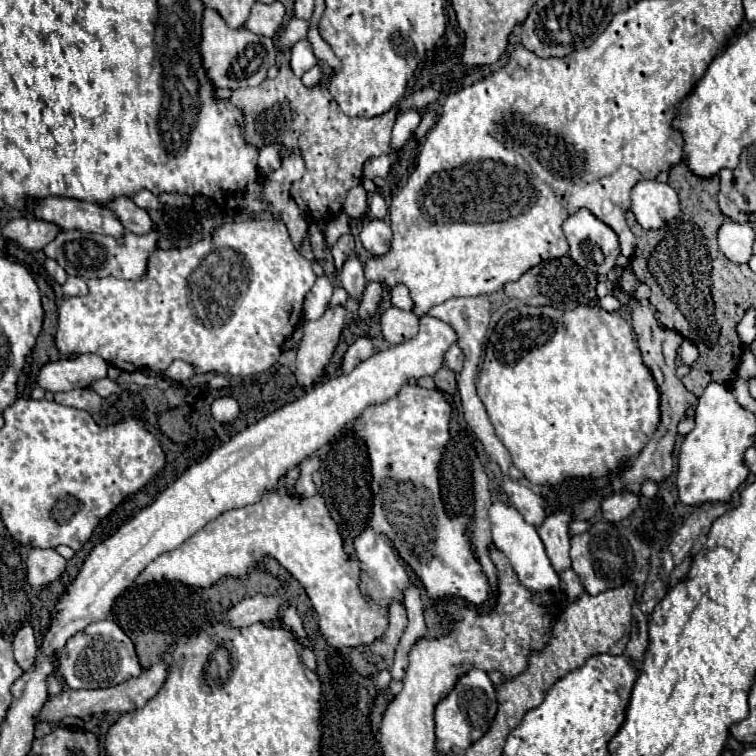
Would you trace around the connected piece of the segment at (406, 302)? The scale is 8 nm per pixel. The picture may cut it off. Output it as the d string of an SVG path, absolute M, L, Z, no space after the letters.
M399 284L396 288L392 288L391 292L392 304L394 304L394 306L398 306L400 310L412 310L414 302L412 302L412 298L408 296L409 291L406 290L406 286Z

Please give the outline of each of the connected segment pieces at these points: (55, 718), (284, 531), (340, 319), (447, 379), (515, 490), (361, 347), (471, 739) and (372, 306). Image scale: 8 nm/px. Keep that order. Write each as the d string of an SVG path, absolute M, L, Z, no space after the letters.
M162 658L150 670L144 670L142 676L132 678L132 680L122 682L122 684L112 686L112 688L104 688L104 690L62 690L60 694L46 698L42 710L36 716L36 722L46 722L46 724L54 726L54 724L62 722L62 718L66 718L66 716L84 718L88 714L98 714L98 712L130 712L130 710L136 710L158 694L160 686L168 678L168 672L170 672L170 662L168 662L168 658Z
M268 492L258 504L226 510L180 548L150 562L134 580L134 588L160 580L178 580L186 586L210 588L220 578L246 576L266 556L278 560L280 566L302 584L318 614L320 632L332 648L372 644L388 628L386 608L372 604L360 594L360 562L346 556L338 526L330 518L320 494L302 498L288 496L286 492Z
M342 306L328 308L316 322L304 324L304 336L296 350L296 382L300 388L312 388L322 380L324 368L340 342L346 324L346 310Z
M440 368L434 374L434 382L436 382L436 388L442 392L448 392L448 394L456 392L456 374L448 368Z
M510 478L502 480L500 482L500 488L508 494L508 500L512 506L516 506L516 510L524 516L524 520L528 524L534 524L534 526L540 526L546 518L546 512L544 512L544 506L542 506L542 498L536 496L532 490L528 490L526 486L518 484L518 482L512 482Z
M358 338L354 344L348 346L348 350L342 358L342 372L350 374L358 362L370 358L372 354L374 354L374 344L368 338Z
M470 668L466 674L462 674L454 688L436 704L434 710L434 722L436 722L436 748L440 754L452 752L454 748L466 750L470 744L474 744L478 738L482 738L494 716L496 716L496 690L490 682L488 674L478 668Z
M368 282L366 290L364 290L364 296L360 300L358 316L362 320L370 320L372 314L376 312L376 308L378 308L378 304L380 304L380 298L382 298L382 286L378 282Z

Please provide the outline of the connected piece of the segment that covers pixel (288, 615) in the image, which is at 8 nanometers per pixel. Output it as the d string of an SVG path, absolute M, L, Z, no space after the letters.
M292 606L284 608L284 612L282 612L280 618L278 618L278 624L284 626L284 628L288 628L288 630L292 630L298 638L304 638L304 636L306 636L306 630L304 630L304 626L302 626L302 620L300 620L296 608L292 608Z

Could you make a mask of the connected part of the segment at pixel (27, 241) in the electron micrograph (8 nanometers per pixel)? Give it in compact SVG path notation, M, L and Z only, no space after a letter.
M16 218L2 228L2 236L6 240L12 240L26 250L42 250L50 240L56 238L58 232L58 226L38 218Z

